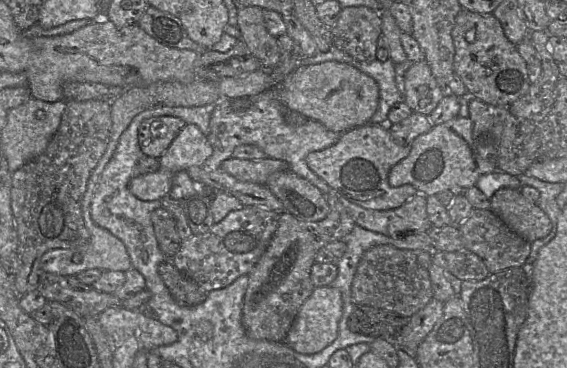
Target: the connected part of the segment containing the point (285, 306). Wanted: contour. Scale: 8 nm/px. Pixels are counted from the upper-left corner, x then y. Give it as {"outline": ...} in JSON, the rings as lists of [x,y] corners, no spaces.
{"outline":[[[331,191],[326,195],[327,216],[316,222],[305,222],[281,212],[277,228],[266,250],[250,270],[242,308],[242,324],[249,337],[273,342],[286,341],[298,311],[311,296],[314,285],[311,267],[316,253],[326,245],[343,240],[356,225],[344,206],[343,196]]]}

